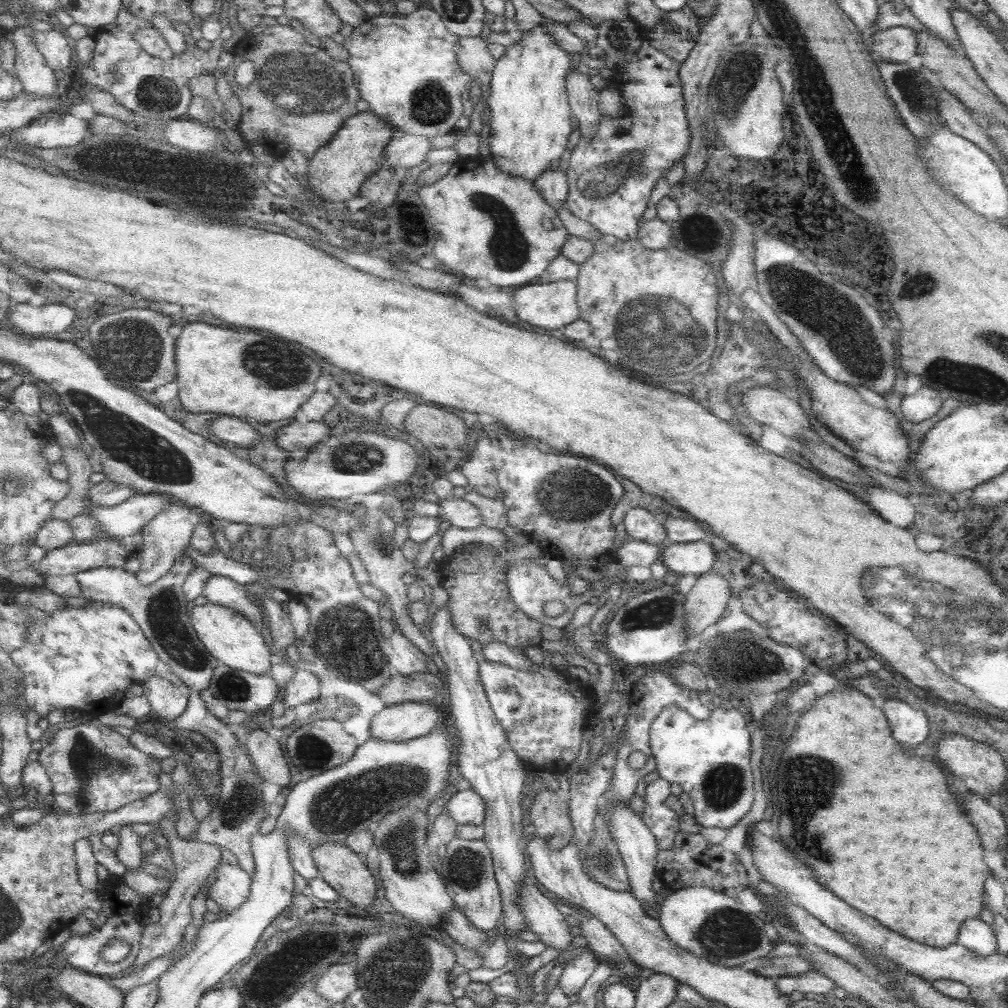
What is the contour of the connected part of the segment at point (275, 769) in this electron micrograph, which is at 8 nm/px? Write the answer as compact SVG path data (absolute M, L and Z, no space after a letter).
M255 726L255 732L245 736L243 740L253 764L257 766L261 780L265 784L277 784L285 788L291 782L291 768L287 768L291 762L289 762L289 756L283 754L283 748L279 742L281 740L267 734L265 728L259 730L257 726Z

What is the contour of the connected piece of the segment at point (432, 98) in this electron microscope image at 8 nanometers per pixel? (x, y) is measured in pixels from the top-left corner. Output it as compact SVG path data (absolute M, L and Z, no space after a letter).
M417 8L409 16L371 16L363 26L353 28L343 48L349 52L349 64L355 70L355 80L363 100L369 104L369 112L385 118L405 134L435 138L455 130L457 120L463 116L463 92L469 92L471 76L459 66L459 56L455 54L459 40L461 36L447 28L447 22L437 10Z

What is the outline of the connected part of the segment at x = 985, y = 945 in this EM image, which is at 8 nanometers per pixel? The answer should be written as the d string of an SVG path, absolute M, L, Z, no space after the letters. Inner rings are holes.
M971 918L971 920L963 922L955 944L959 944L983 958L991 956L997 950L997 940L995 940L991 926L985 926L985 922L979 918Z

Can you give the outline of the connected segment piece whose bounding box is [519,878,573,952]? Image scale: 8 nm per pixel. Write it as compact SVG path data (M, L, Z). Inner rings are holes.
M529 878L523 882L523 918L527 920L529 930L547 946L555 950L567 950L573 942L571 926L555 906Z

